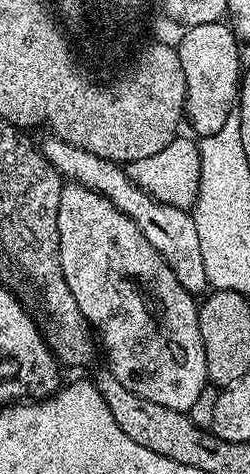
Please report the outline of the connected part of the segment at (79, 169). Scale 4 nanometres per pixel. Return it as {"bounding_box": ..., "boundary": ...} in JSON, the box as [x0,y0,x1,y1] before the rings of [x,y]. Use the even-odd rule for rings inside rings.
{"bounding_box":[39,137,209,297],"boundary":[[[56,137],[46,140],[45,144],[40,144],[39,150],[45,160],[56,169],[57,174],[69,181],[80,181],[108,195],[120,207],[121,212],[131,217],[135,225],[139,225],[143,237],[147,237],[147,241],[151,241],[154,249],[167,261],[183,289],[197,297],[209,287],[207,269],[203,269],[203,253],[199,250],[199,233],[195,233],[195,221],[186,208],[153,199],[143,188],[135,186],[128,174],[116,163],[95,157],[95,153],[87,153]]]}

